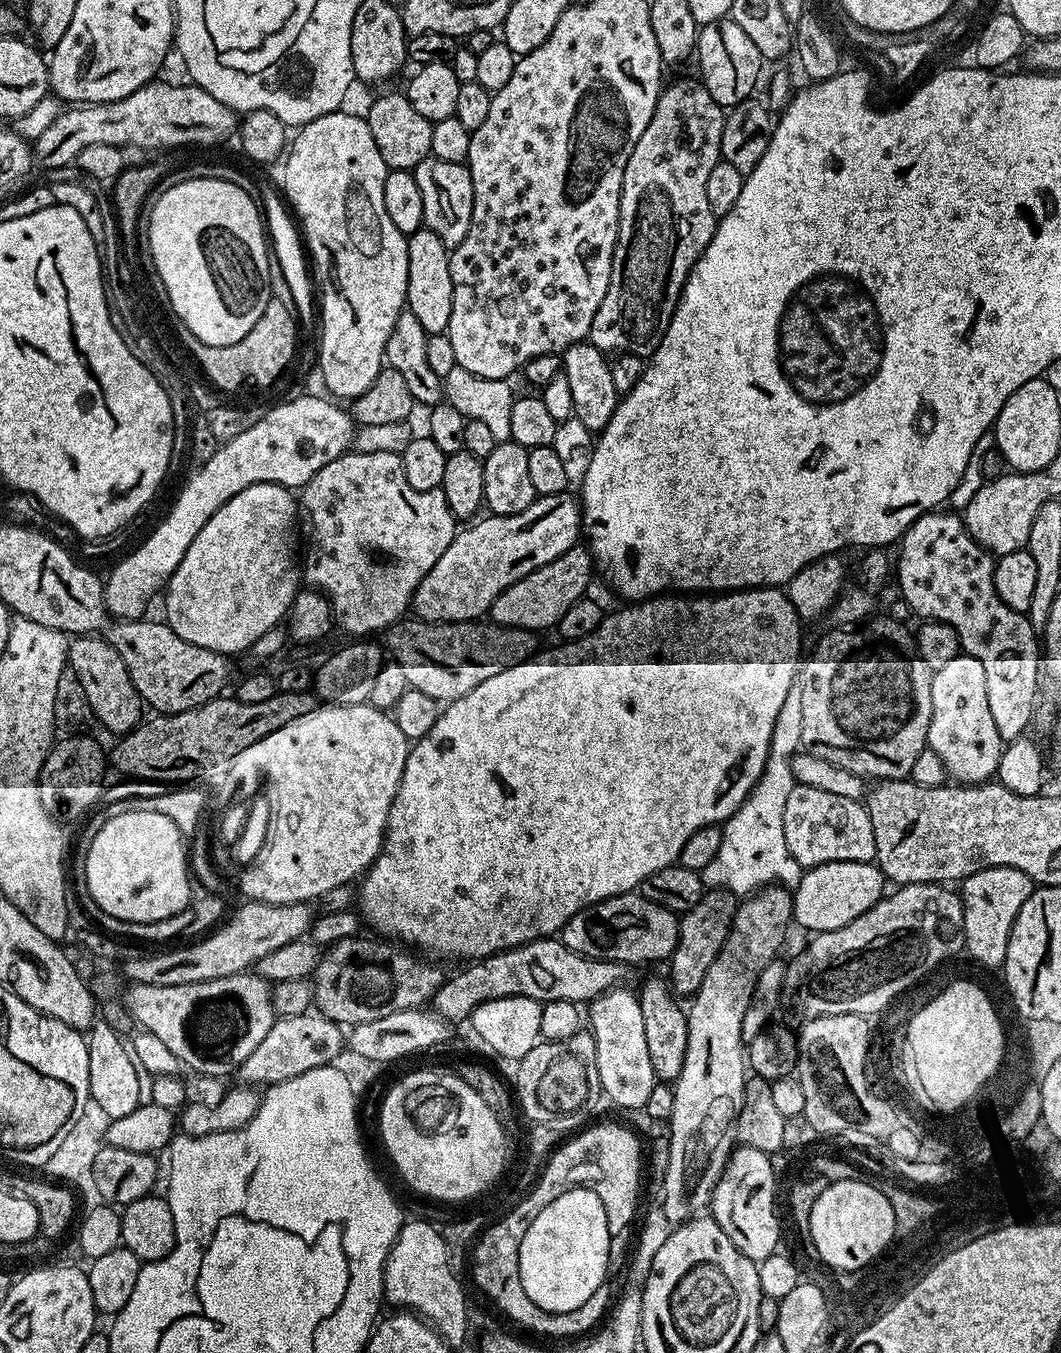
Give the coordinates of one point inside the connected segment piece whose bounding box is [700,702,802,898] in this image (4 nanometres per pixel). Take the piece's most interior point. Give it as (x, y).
(753, 855)

